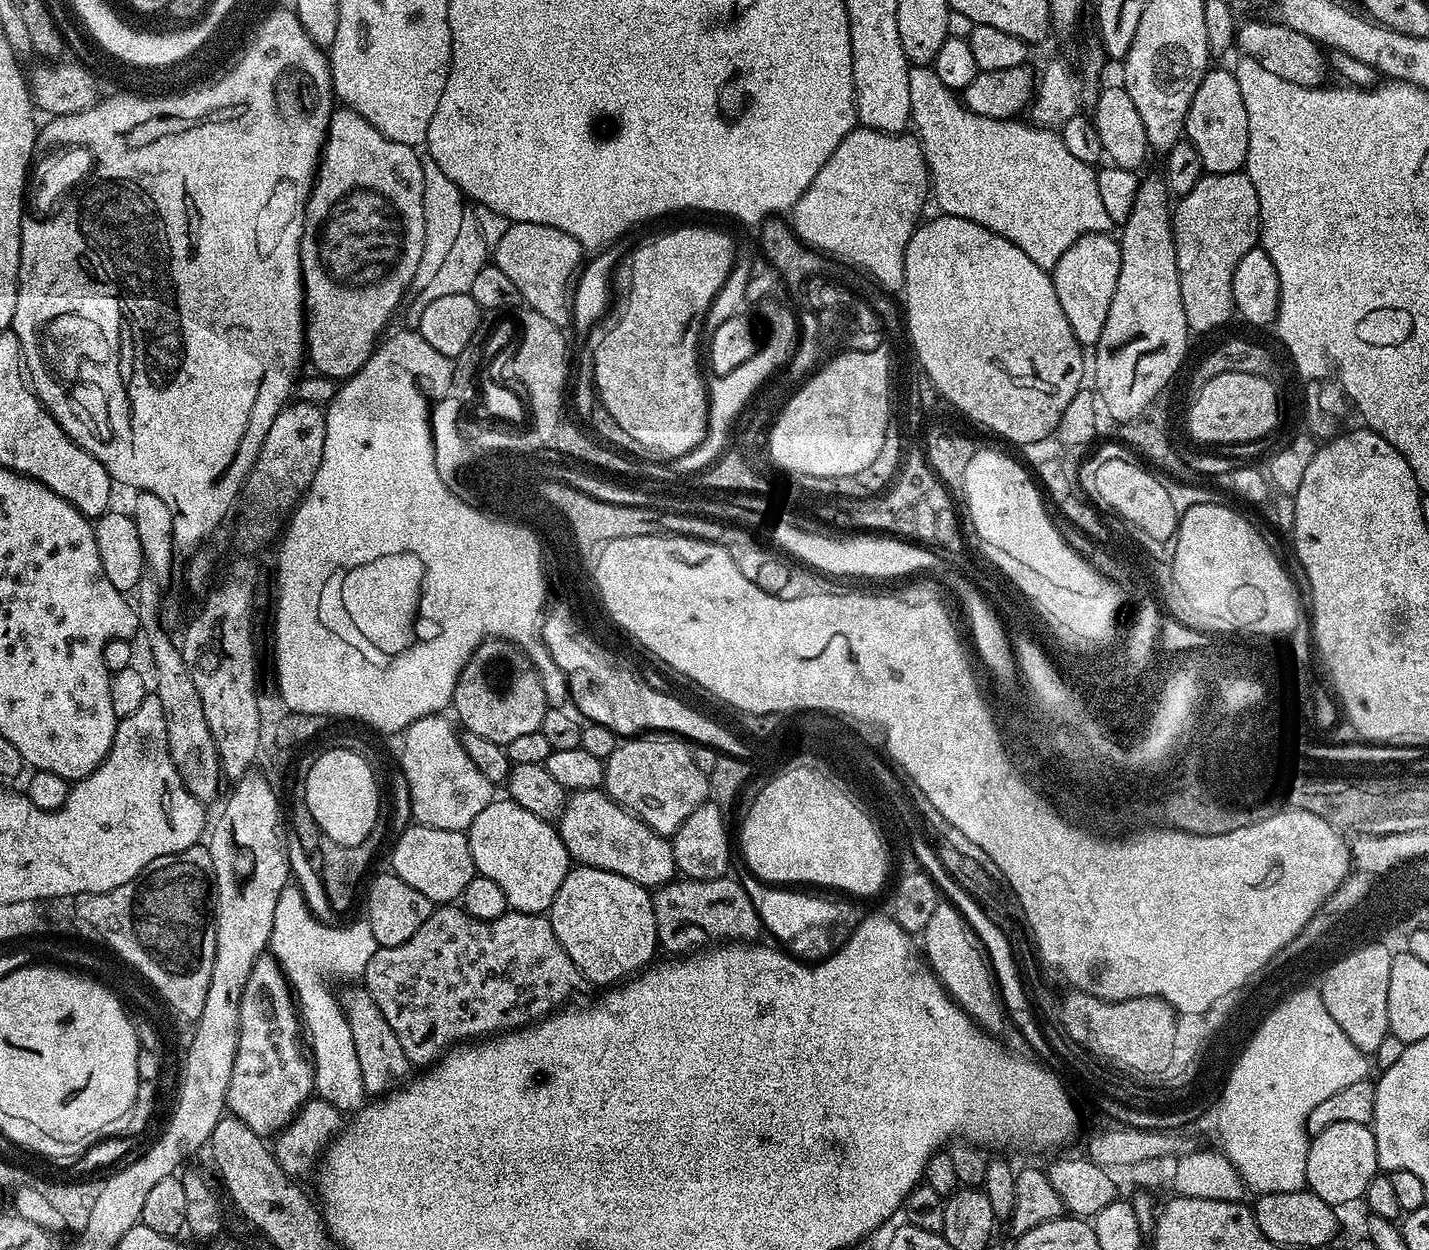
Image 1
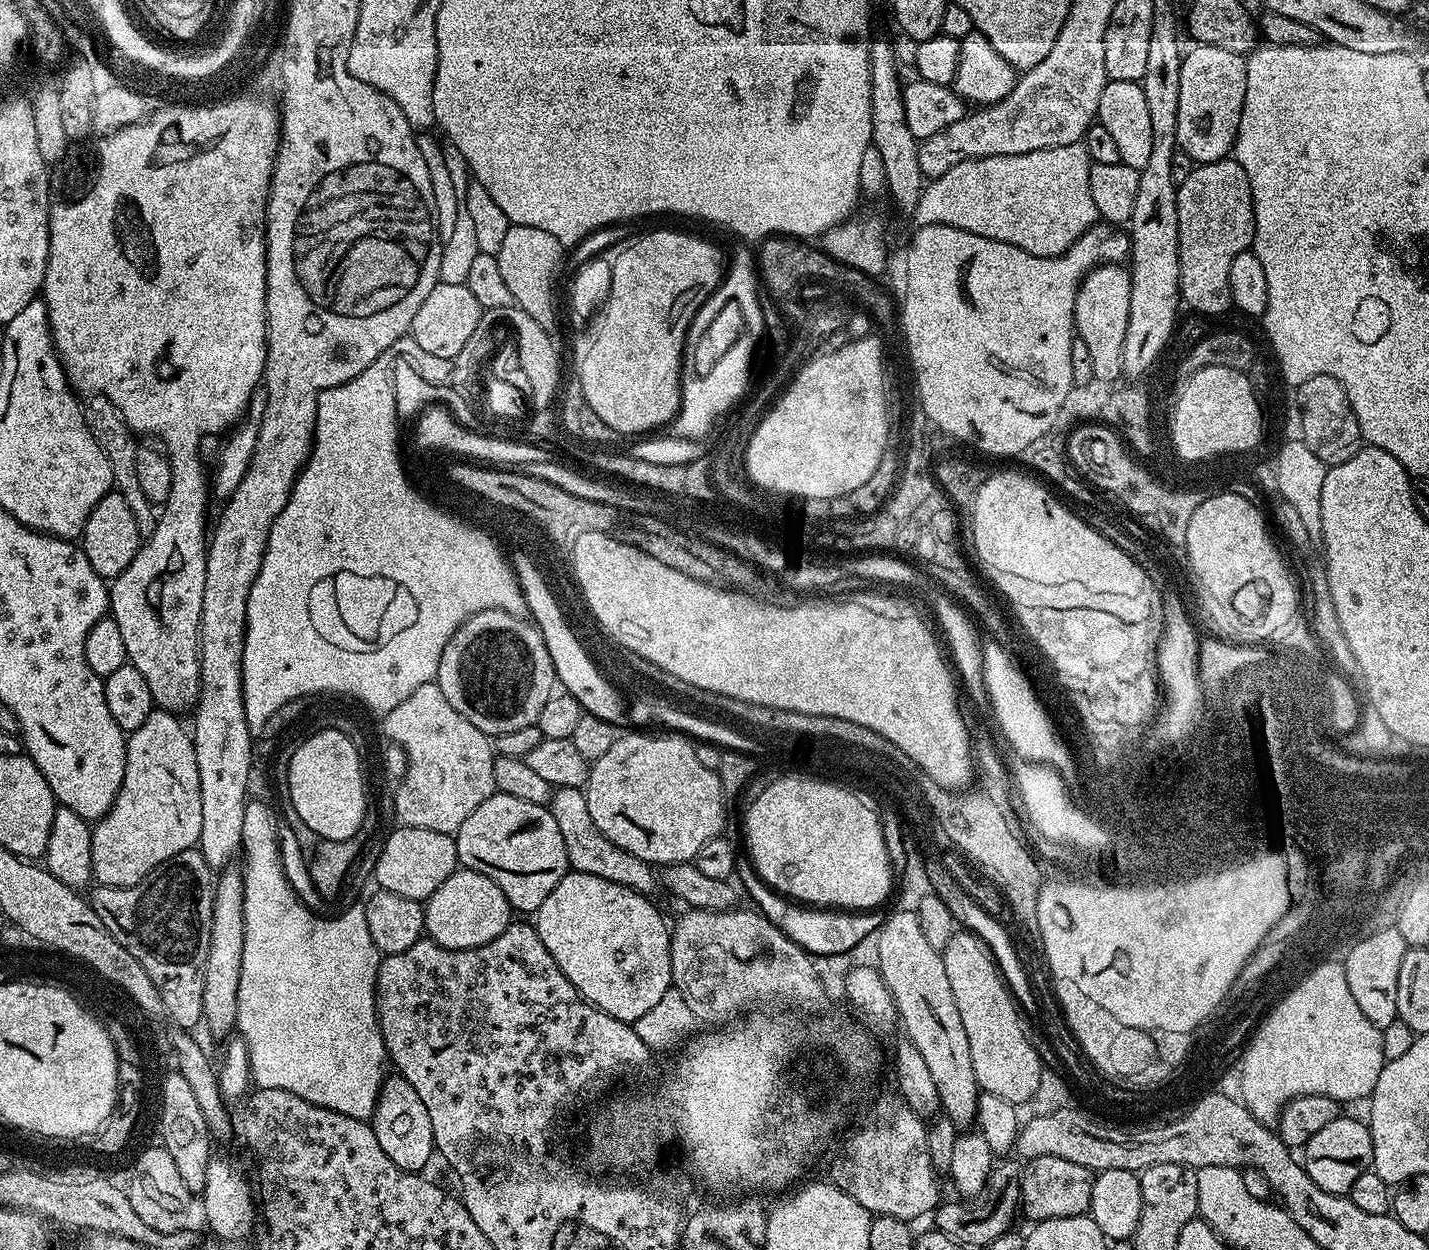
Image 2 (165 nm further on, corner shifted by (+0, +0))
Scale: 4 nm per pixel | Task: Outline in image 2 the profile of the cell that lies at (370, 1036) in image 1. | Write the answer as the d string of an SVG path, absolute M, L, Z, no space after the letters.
M392 1074L385 1079L370 1123L374 1138L378 1138L378 1146L382 1146L386 1158L390 1158L394 1166L398 1166L402 1172L420 1174L425 1171L423 1168L431 1162L436 1152L434 1130L430 1126L430 1114L426 1114L426 1105L406 1078Z

